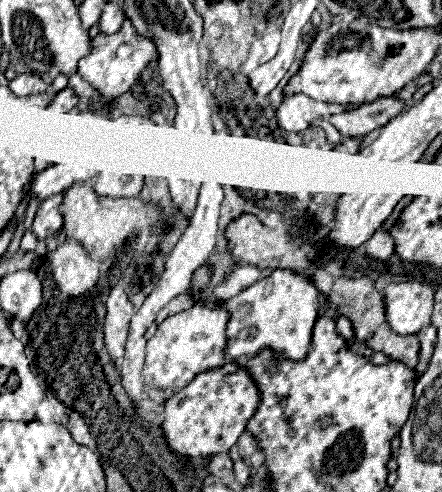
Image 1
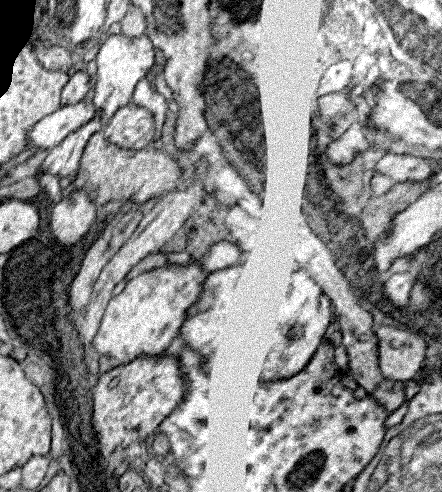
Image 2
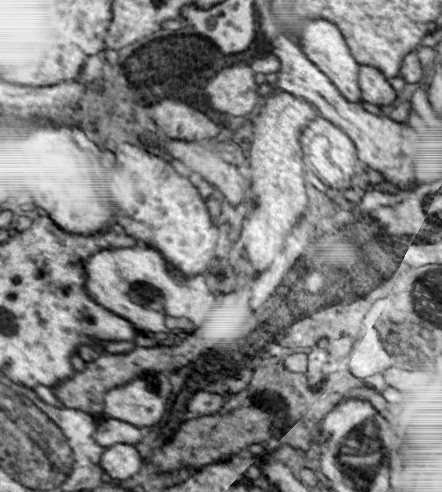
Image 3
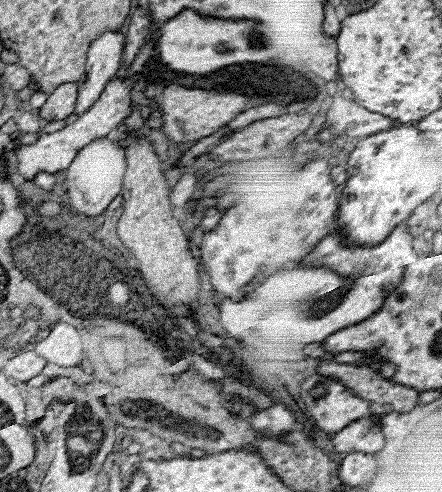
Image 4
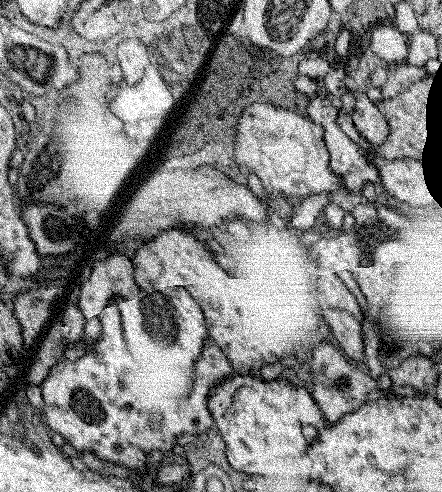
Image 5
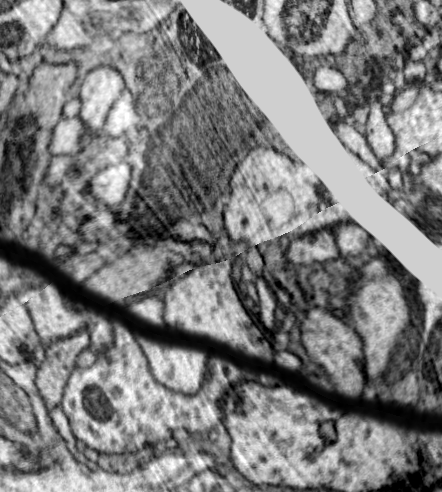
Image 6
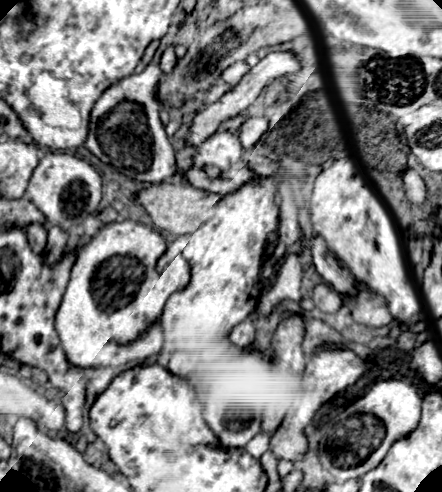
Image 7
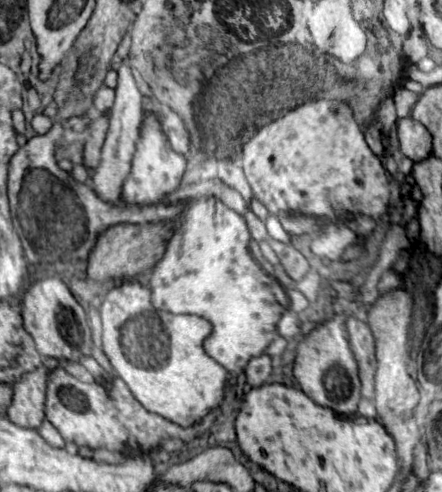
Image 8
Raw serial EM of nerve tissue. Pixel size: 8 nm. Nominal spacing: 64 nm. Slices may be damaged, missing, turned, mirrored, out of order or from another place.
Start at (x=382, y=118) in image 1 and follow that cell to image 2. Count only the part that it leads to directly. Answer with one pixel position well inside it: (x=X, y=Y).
(x=404, y=168)

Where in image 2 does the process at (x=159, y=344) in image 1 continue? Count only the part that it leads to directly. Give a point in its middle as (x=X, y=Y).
(x=145, y=318)

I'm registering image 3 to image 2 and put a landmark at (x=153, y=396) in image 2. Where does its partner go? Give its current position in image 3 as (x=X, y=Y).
(x=79, y=214)

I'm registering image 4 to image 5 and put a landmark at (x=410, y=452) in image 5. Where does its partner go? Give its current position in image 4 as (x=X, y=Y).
(x=388, y=57)

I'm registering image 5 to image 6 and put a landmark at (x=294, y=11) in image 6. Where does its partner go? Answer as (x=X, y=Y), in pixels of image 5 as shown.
(x=279, y=9)

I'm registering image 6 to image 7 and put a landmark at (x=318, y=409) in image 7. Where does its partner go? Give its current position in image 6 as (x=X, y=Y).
(x=399, y=357)

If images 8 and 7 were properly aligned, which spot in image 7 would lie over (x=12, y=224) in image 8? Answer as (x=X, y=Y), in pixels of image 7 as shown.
(x=85, y=119)

